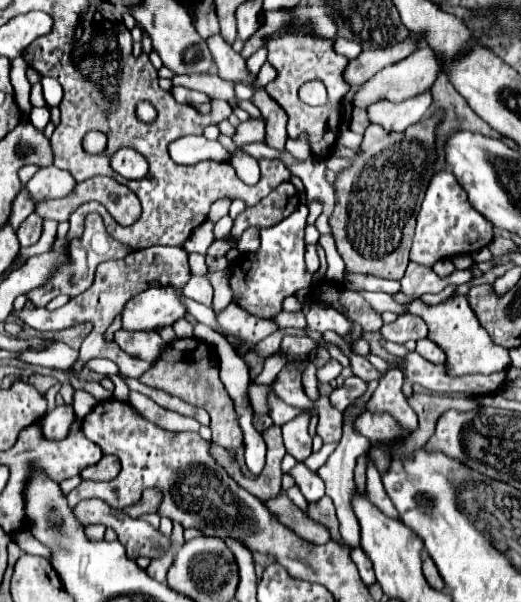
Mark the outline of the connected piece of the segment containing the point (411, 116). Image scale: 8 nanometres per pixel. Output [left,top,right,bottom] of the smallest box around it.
[368,93,432,133]

